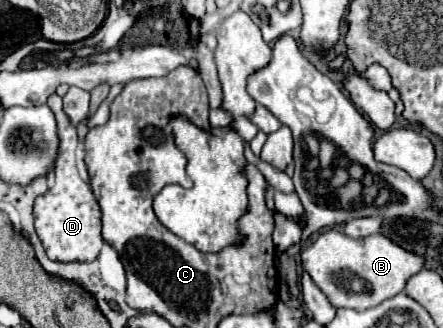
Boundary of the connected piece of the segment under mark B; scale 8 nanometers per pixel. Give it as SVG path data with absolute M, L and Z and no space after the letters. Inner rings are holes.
M327 230L319 234L319 238L301 252L301 266L335 308L367 310L403 292L407 280L425 268L425 256L405 250L403 246L389 240L385 234L373 234L357 240L357 238L349 238L339 230ZM343 270L351 272L355 278L363 282L365 286L363 292L345 290L343 286L339 286L337 278Z

